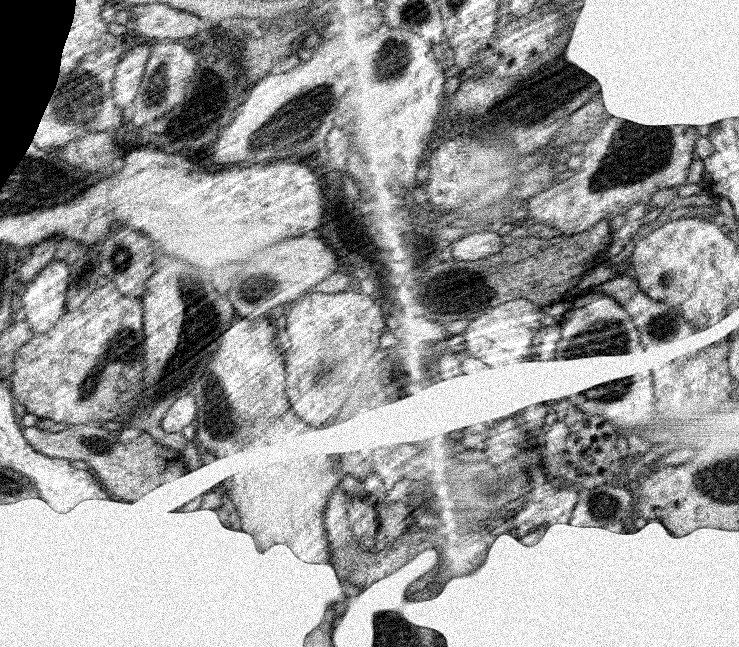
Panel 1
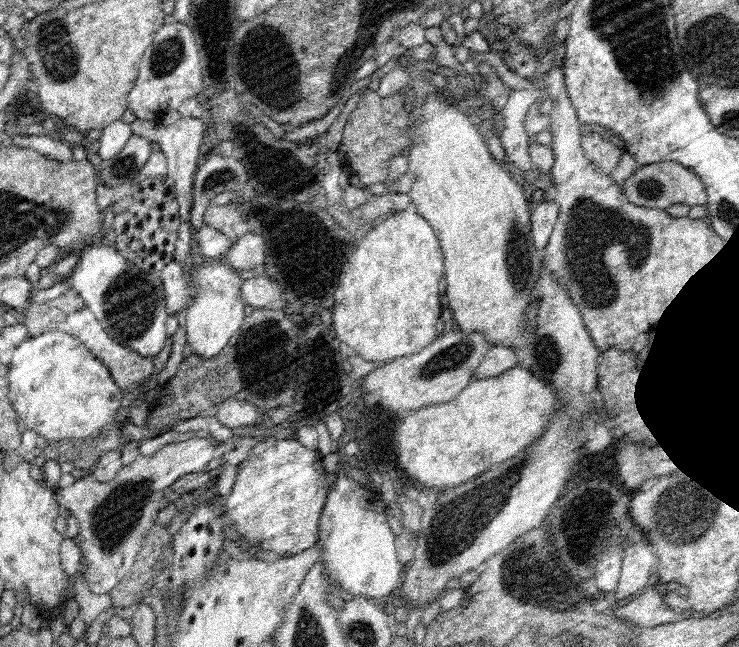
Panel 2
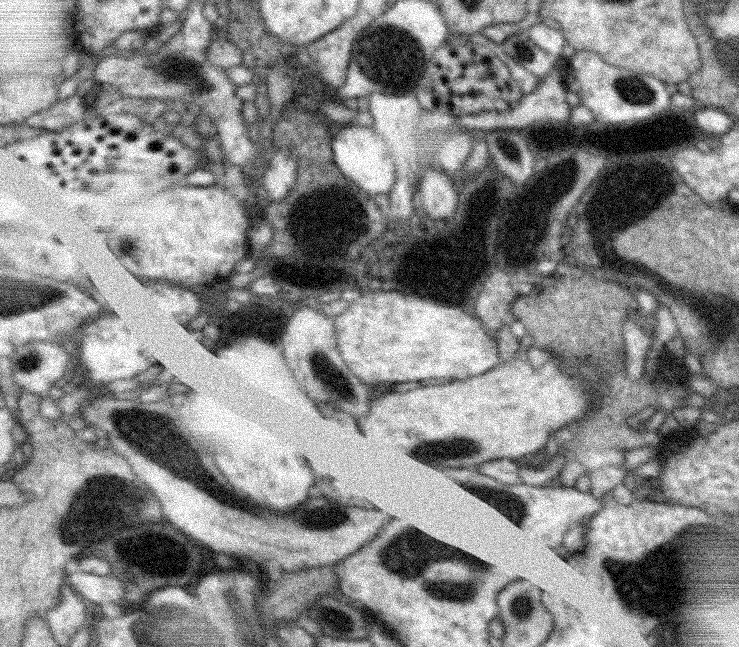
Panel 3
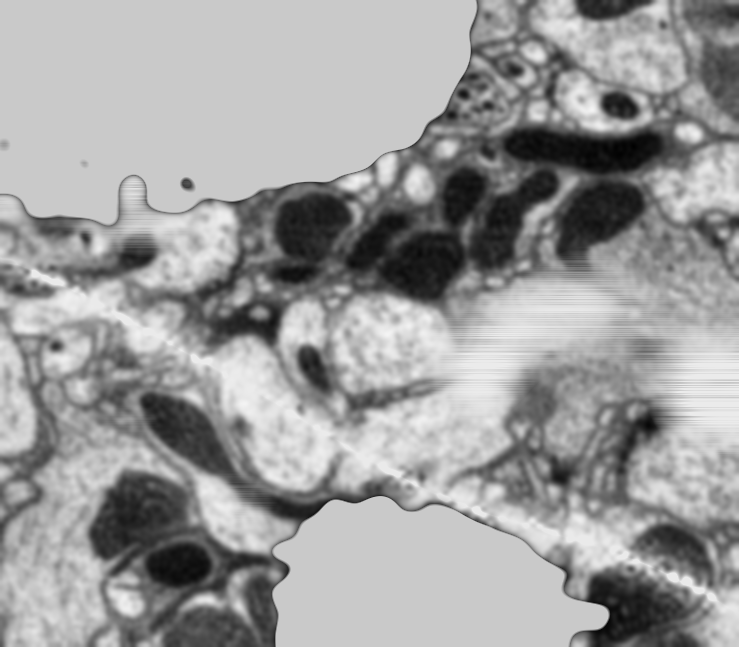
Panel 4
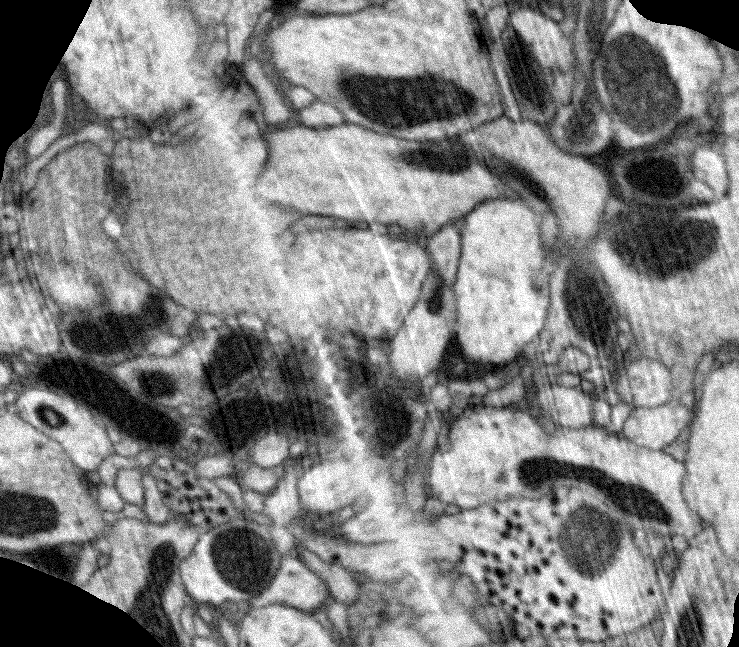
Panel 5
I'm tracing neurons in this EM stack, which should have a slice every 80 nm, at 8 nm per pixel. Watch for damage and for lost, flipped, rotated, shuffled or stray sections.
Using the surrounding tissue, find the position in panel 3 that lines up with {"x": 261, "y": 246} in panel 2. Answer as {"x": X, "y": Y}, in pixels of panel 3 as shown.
{"x": 448, "y": 216}

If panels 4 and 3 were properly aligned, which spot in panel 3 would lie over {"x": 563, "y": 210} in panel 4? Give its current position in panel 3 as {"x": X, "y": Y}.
{"x": 584, "y": 202}

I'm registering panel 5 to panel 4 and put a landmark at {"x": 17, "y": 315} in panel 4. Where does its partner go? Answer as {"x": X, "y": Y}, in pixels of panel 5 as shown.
{"x": 672, "y": 481}

